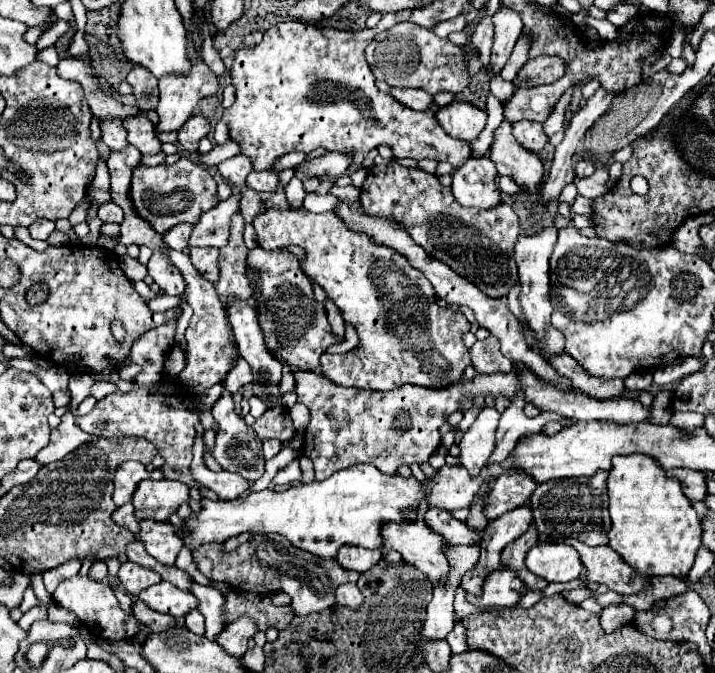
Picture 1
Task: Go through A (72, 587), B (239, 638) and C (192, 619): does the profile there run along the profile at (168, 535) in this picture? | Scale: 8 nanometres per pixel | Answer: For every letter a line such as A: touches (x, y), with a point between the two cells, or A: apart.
A: apart
B: apart
C: apart

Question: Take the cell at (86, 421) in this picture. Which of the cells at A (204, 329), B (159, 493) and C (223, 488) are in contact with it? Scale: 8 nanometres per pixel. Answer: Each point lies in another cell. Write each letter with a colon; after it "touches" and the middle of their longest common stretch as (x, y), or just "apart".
A: touches (185, 388)
B: touches (178, 481)
C: touches (195, 479)

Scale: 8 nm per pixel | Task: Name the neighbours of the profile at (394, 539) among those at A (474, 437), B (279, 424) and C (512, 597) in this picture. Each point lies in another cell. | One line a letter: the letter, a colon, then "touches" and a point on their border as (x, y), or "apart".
A: apart
B: apart
C: apart

